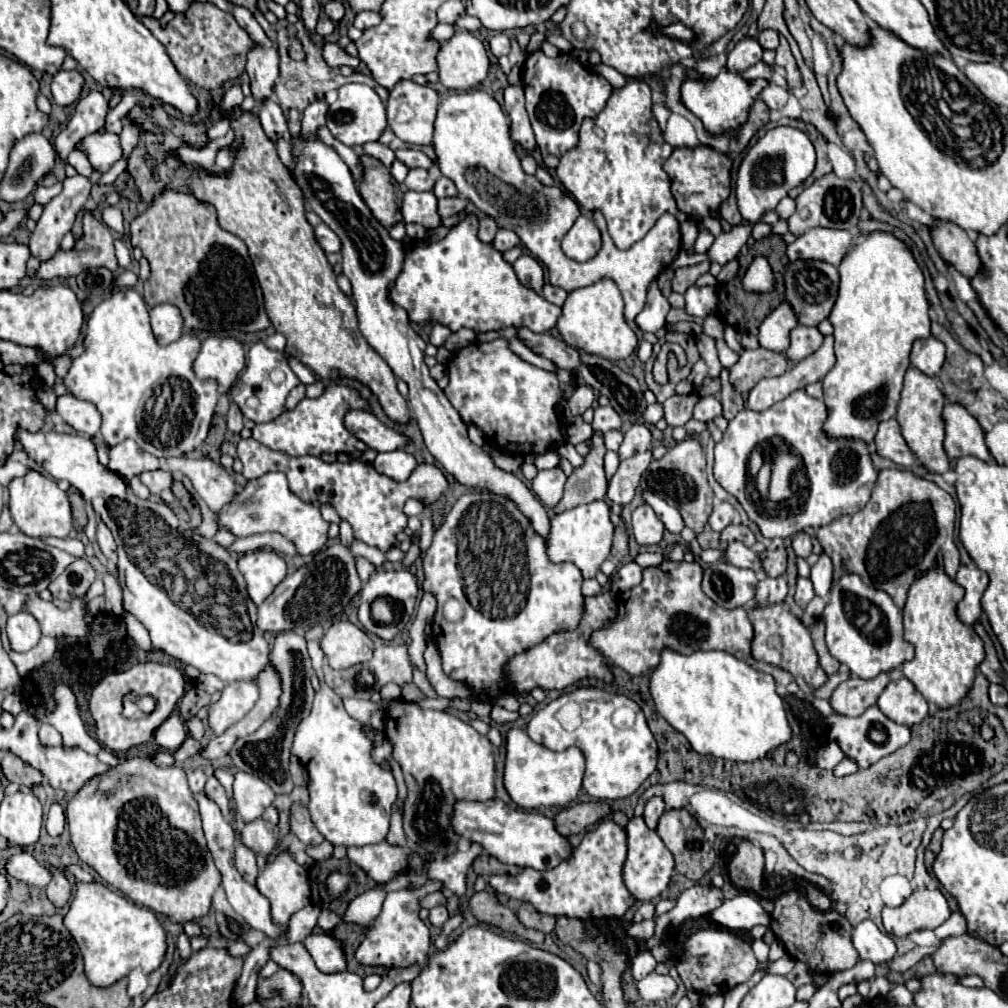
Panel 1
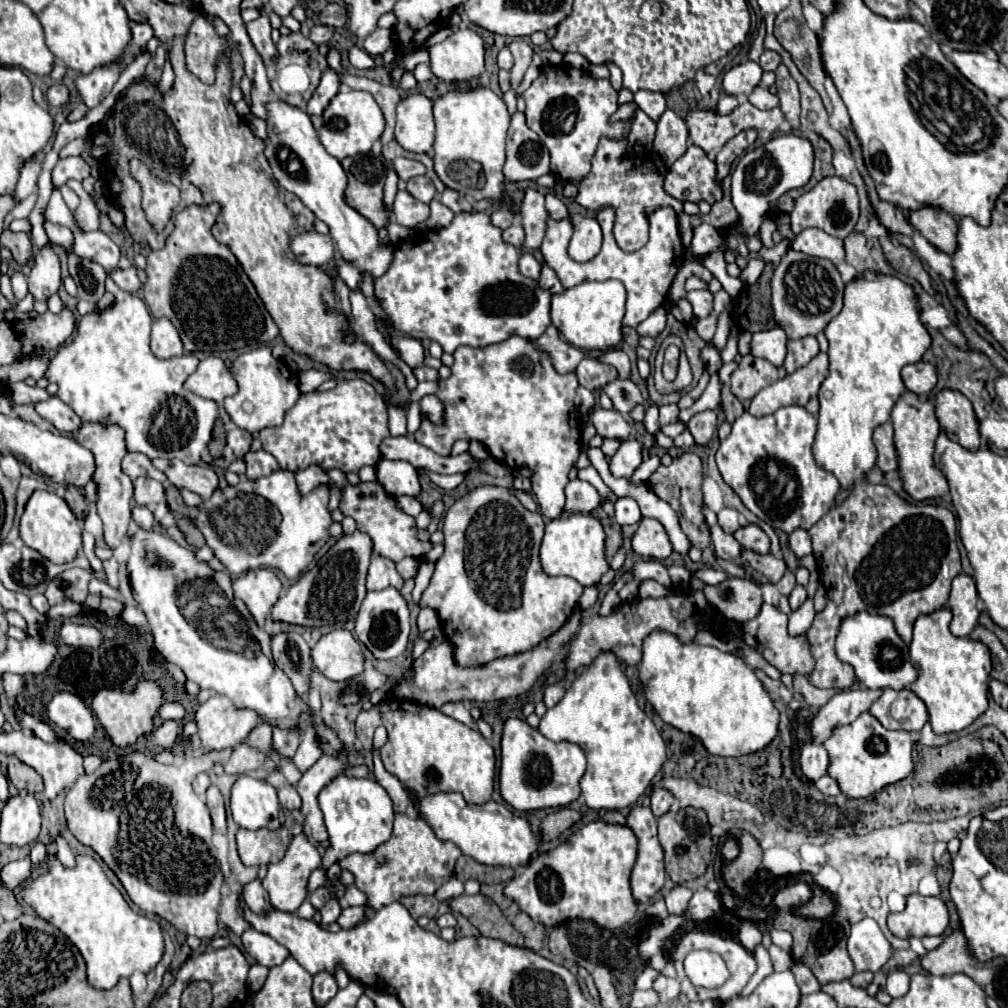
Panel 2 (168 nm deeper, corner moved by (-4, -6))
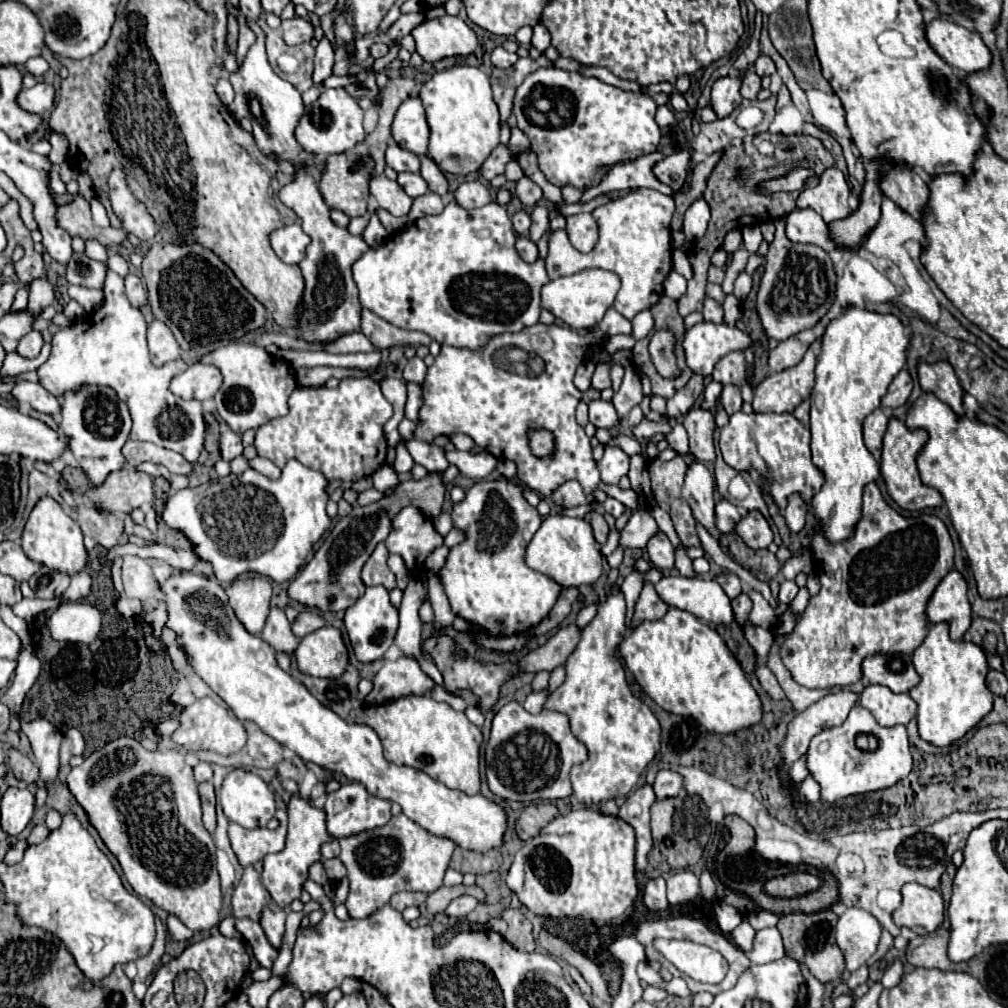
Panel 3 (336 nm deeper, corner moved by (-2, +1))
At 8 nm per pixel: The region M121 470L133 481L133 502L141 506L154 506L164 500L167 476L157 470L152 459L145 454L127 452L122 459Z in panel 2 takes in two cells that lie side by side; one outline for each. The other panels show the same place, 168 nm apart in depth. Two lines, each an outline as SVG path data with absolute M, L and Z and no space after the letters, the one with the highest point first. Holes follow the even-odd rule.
M127 452L122 459L121 470L123 474L129 476L130 481L146 477L164 484L167 482L167 476L157 470L152 464L152 459L145 454Z
M140 477L133 481L133 502L141 506L154 506L164 500L165 485L151 478Z

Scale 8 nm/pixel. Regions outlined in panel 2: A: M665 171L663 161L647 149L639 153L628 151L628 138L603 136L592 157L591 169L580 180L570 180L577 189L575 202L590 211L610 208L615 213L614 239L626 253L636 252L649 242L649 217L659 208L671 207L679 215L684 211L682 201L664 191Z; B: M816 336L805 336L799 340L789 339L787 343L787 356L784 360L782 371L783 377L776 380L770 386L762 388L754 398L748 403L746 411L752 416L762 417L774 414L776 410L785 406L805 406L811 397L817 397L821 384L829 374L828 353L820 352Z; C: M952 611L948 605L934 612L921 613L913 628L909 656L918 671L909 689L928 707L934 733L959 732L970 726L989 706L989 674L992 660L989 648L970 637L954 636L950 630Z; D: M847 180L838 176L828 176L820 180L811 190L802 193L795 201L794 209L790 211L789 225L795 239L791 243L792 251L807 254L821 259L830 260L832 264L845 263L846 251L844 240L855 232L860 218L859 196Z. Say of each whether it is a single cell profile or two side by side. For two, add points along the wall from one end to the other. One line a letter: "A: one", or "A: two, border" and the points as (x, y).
A: one
B: two, border (819, 351), (808, 363), (790, 373), (784, 373)
C: one
D: two, border (795, 235), (806, 227), (817, 227), (842, 239)

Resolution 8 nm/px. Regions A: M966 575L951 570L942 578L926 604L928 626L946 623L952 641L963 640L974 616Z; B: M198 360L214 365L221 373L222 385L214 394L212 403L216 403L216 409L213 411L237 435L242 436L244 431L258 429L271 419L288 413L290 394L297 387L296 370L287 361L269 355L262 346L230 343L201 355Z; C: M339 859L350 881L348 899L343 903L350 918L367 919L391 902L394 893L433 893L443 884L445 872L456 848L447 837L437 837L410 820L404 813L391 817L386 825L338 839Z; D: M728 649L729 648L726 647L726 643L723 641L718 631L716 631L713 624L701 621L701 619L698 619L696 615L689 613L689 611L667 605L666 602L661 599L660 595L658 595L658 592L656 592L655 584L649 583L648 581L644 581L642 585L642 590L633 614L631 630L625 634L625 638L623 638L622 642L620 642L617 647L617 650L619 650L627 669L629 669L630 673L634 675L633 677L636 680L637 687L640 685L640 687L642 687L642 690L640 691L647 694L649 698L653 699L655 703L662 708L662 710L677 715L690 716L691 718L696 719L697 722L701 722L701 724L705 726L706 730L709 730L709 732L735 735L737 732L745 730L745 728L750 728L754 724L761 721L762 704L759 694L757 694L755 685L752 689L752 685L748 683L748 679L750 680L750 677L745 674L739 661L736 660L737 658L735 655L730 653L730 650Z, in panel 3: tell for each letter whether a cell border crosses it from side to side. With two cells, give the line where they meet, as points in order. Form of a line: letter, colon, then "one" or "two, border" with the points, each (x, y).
A: one
B: one
C: one
D: two, border (669, 606), (661, 616), (653, 620), (642, 620), (631, 628)

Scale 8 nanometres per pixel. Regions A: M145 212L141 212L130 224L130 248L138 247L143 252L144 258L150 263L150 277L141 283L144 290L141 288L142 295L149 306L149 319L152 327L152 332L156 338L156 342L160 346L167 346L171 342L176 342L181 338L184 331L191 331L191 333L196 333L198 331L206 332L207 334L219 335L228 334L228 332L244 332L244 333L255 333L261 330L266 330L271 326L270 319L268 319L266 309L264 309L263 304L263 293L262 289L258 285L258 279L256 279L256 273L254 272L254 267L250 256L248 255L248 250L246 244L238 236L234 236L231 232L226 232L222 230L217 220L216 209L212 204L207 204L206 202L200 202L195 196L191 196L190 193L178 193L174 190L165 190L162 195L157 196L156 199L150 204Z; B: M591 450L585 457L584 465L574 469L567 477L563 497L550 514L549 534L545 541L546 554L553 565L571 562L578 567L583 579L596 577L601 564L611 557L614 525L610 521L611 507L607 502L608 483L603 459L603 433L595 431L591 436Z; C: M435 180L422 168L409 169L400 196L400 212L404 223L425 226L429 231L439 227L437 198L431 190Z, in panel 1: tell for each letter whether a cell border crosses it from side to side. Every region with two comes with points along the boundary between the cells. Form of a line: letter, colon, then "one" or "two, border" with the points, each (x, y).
A: two, border (149, 309), (158, 303), (171, 303), (179, 311), (184, 330)
B: two, border (605, 500), (589, 501), (561, 512), (552, 513)
C: two, border (404, 189), (417, 191), (430, 191)

